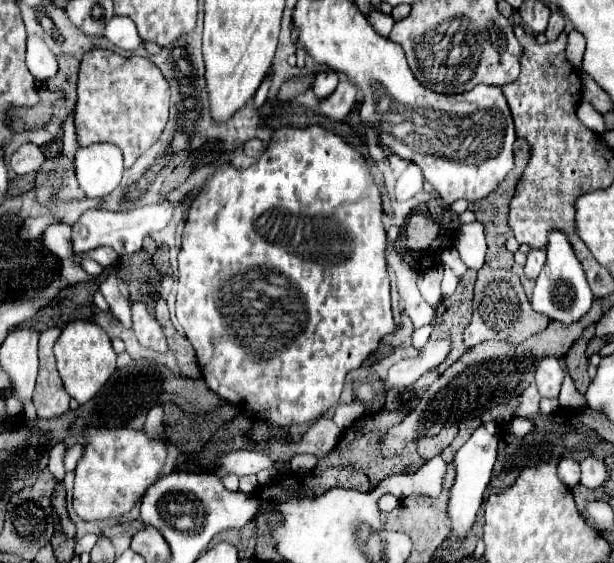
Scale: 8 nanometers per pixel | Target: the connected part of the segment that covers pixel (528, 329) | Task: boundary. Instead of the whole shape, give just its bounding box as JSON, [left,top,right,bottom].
[463,264,549,346]

